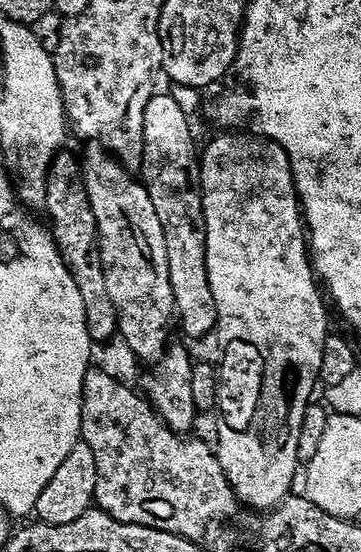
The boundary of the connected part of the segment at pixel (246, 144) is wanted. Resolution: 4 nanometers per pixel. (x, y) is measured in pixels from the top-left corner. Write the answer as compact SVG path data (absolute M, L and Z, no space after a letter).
M223 132L215 138L207 147L202 147L201 161L199 163L199 175L201 176L201 188L203 189L203 211L205 212L205 224L207 225L207 271L209 272L209 284L213 288L213 300L217 300L217 312L219 313L219 325L217 327L217 338L227 342L227 351L223 354L223 366L218 367L219 371L219 405L218 413L223 413L223 423L219 426L219 446L217 445L217 453L219 455L219 463L225 472L225 476L229 480L229 484L234 488L235 495L239 497L240 502L244 507L250 508L255 512L270 512L292 493L291 485L295 482L295 473L300 473L301 463L299 460L299 445L301 444L301 424L305 424L305 412L308 406L312 405L313 398L311 393L314 392L315 386L319 382L319 369L321 368L321 352L325 352L325 340L329 333L327 327L327 306L325 301L324 291L321 289L320 283L317 281L315 267L309 257L309 234L305 229L305 219L301 209L299 193L295 190L295 173L291 170L291 161L285 152L285 148L281 148L281 144L274 142L272 138L255 134L243 134L247 132Z

